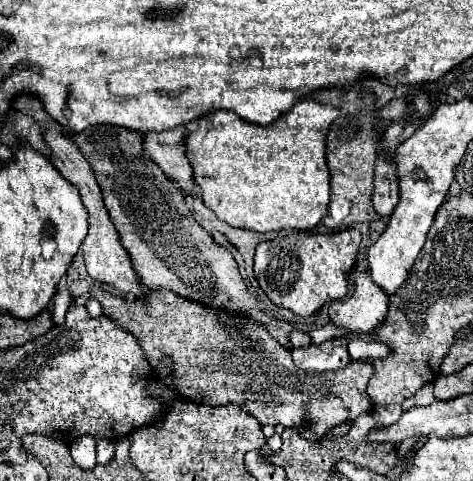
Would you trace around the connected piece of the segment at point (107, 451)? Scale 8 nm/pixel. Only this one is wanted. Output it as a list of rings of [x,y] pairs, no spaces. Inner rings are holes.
[[[108,440],[98,442],[98,464],[108,464],[114,456],[114,444]]]

